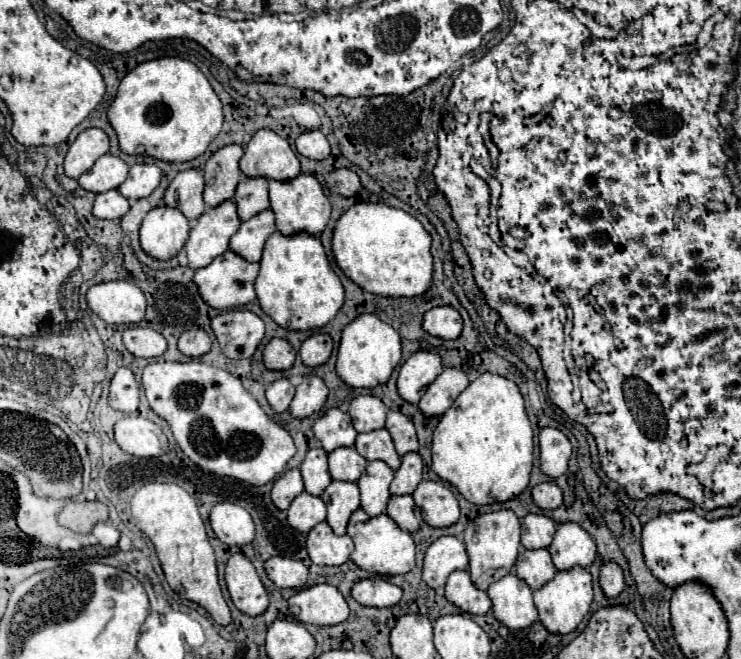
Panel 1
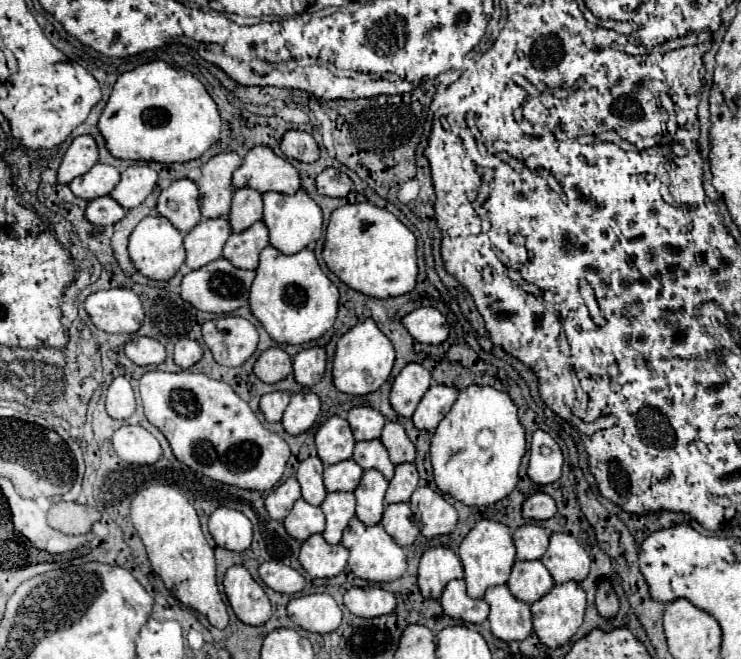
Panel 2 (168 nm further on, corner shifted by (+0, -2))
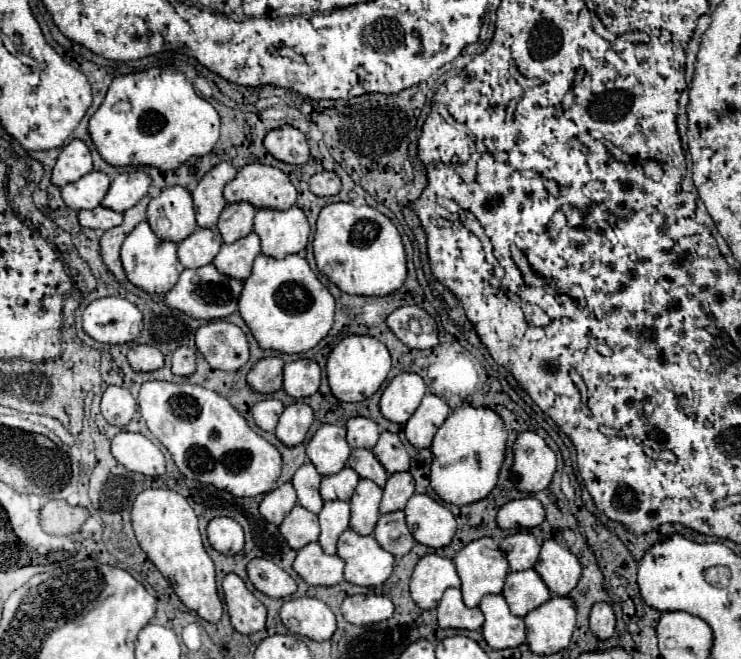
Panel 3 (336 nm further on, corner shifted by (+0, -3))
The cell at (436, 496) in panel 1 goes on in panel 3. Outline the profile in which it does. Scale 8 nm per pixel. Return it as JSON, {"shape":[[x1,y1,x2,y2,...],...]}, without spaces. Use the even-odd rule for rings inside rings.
{"shape":[[414,494,408,500,404,512,406,524,420,544,432,548,450,544,456,532,456,520,446,506,438,504,428,494]]}

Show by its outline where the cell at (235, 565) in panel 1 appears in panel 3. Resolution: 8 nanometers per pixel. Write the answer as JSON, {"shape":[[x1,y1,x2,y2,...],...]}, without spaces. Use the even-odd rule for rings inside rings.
{"shape":[[228,574,222,582,222,588,224,588,224,602,228,606,232,626,242,634,264,630,266,608,246,588,244,580,238,574]]}

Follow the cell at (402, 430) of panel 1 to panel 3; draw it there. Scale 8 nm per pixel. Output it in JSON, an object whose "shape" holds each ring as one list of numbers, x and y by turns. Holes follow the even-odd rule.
{"shape":[[382,432,378,444,374,446,372,452,380,460,380,464,386,468,388,474,404,472,410,466,410,456,408,456,404,444,400,442,398,434,394,434,394,432]]}

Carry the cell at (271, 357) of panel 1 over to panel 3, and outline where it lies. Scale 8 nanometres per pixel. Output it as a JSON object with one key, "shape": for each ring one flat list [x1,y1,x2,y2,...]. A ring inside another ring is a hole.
{"shape":[[262,358,248,372,248,384,260,394,272,394,282,388,284,380,284,360,282,358]]}

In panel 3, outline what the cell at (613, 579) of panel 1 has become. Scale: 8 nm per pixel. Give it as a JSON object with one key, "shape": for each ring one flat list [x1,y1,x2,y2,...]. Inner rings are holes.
{"shape":[[598,602,592,606,590,612,590,630,600,638,606,640,614,634,614,610,608,602]]}

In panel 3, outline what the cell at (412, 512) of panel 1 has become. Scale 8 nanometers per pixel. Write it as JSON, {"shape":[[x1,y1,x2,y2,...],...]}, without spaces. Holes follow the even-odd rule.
{"shape":[[404,512,382,514,376,524,374,538,382,544,384,550,392,552,394,556,404,556,414,546,414,536,406,526]]}

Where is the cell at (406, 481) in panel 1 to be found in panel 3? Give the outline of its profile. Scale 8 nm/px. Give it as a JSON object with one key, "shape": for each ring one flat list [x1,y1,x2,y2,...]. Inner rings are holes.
{"shape":[[410,472,392,474,388,478,388,482,386,482,386,486,384,486,380,512,388,514,388,512,404,510,404,506,410,500,412,494,414,494,414,478,412,478,412,474]]}

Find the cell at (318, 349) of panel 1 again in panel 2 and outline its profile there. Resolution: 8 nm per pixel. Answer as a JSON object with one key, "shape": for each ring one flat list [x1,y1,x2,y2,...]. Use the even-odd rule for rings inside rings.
{"shape":[[312,347,304,349,294,357,294,379,302,387,314,387,320,383,324,369,326,369,326,353,322,347]]}

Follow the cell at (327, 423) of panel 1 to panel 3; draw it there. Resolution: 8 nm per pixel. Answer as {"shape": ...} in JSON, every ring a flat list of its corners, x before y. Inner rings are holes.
{"shape":[[322,424,306,446,310,462,322,476,340,472,346,466,350,452,352,448,346,442,346,426,342,424]]}

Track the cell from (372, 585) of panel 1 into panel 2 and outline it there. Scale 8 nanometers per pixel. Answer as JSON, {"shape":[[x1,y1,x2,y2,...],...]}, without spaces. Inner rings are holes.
{"shape":[[352,587,344,595,344,607,356,617,380,617,396,609,396,597,380,587]]}

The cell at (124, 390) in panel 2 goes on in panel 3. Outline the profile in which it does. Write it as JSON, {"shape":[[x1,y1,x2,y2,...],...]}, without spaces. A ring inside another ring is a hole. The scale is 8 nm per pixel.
{"shape":[[108,386,104,396,102,396,102,404,100,404,102,416,116,426,126,426,134,412,136,412,136,400,132,398,132,394,122,388,122,386]]}

